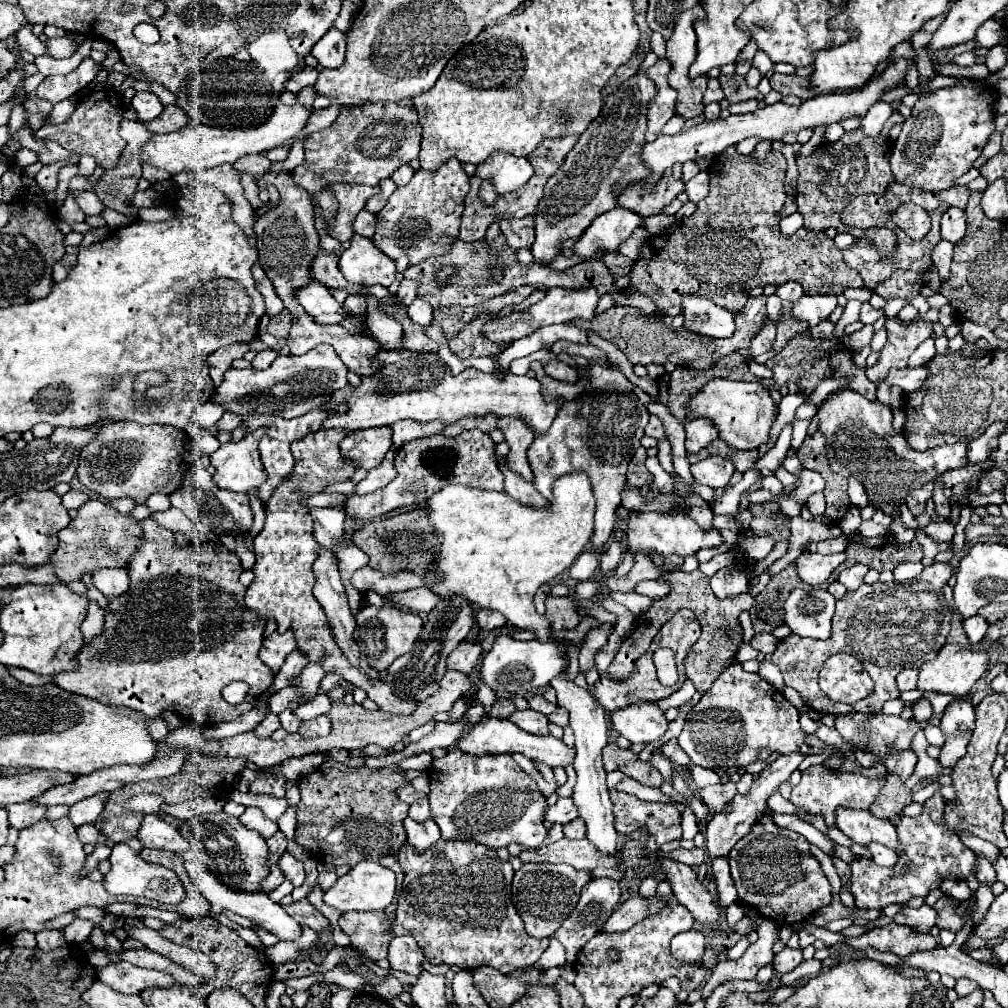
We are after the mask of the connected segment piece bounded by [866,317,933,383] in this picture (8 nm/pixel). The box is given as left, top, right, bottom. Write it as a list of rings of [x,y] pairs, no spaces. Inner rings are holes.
[[[888,317],[886,329],[888,329],[888,345],[884,345],[880,361],[874,367],[866,369],[866,377],[874,383],[884,381],[890,369],[906,369],[908,357],[933,332],[932,323],[928,321],[918,321],[914,323],[914,327],[902,327],[898,317]]]

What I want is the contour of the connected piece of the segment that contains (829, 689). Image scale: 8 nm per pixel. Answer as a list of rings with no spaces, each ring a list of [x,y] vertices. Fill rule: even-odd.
[[[838,653],[826,659],[820,687],[832,701],[854,705],[874,691],[874,681],[854,655]]]

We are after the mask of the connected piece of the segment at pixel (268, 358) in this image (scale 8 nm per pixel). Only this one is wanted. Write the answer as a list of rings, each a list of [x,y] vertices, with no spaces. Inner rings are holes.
[[[272,349],[260,351],[260,353],[254,357],[252,367],[254,367],[254,369],[266,369],[266,367],[276,359],[276,357],[278,357],[278,353],[276,353],[276,351],[272,351]]]

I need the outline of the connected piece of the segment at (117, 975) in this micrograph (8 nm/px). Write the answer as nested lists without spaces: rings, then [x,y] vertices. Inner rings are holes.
[[[126,961],[120,963],[108,963],[98,971],[98,979],[112,987],[118,993],[124,995],[138,995],[148,987],[170,987],[174,985],[174,979],[156,969],[142,969],[136,965],[130,965]]]

